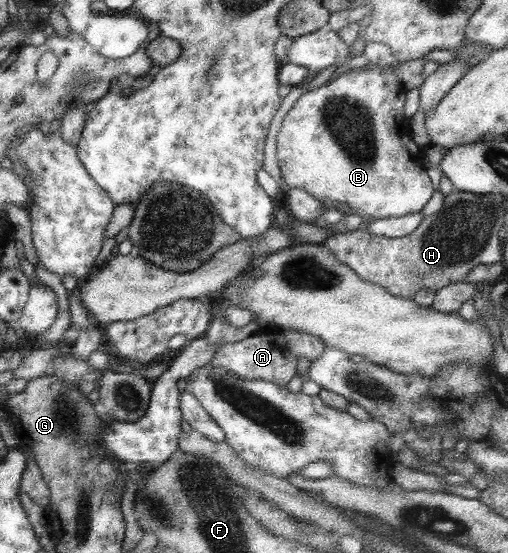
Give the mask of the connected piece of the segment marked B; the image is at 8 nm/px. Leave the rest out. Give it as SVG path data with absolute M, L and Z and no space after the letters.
M353 64L344 68L344 74L342 69L334 80L305 91L284 115L276 134L275 159L283 189L302 189L322 207L328 201L344 203L365 223L420 212L435 191L426 175L423 151L411 139L409 118L403 114L406 91L391 68L365 69Z

